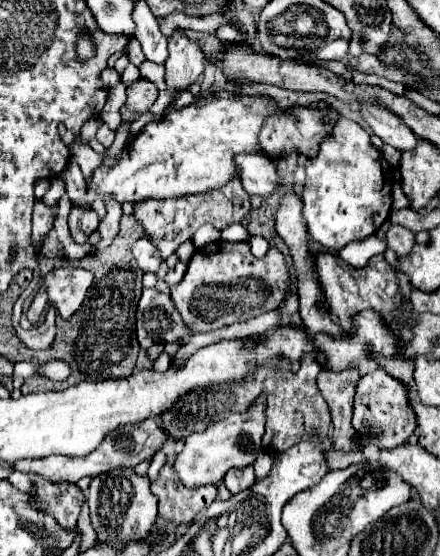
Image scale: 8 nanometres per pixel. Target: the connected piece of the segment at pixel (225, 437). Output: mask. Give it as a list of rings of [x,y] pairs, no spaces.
[[[259,396],[253,406],[243,414],[231,414],[229,418],[209,426],[205,432],[191,434],[185,440],[183,452],[175,460],[175,472],[187,488],[217,484],[231,468],[251,466],[261,450],[261,436],[265,426],[265,396]]]

